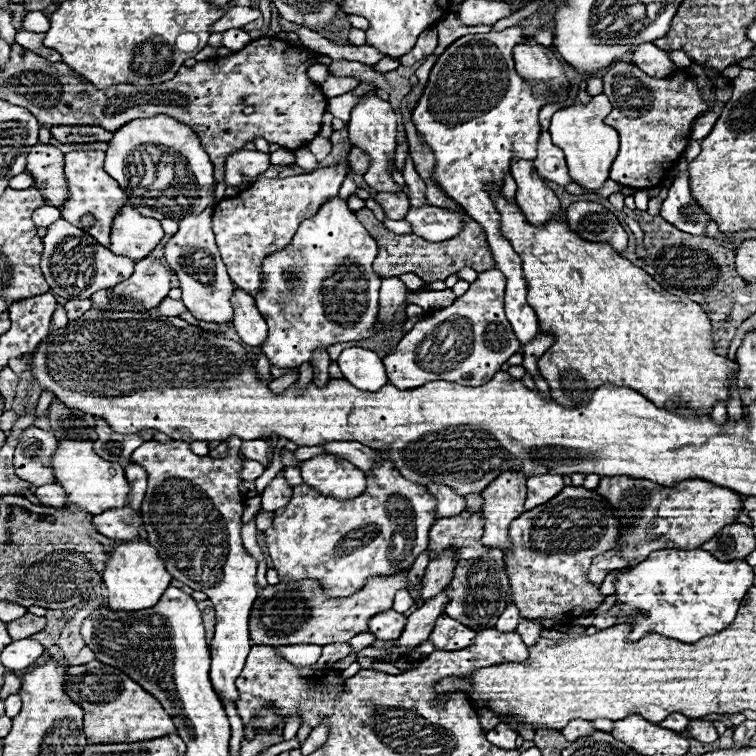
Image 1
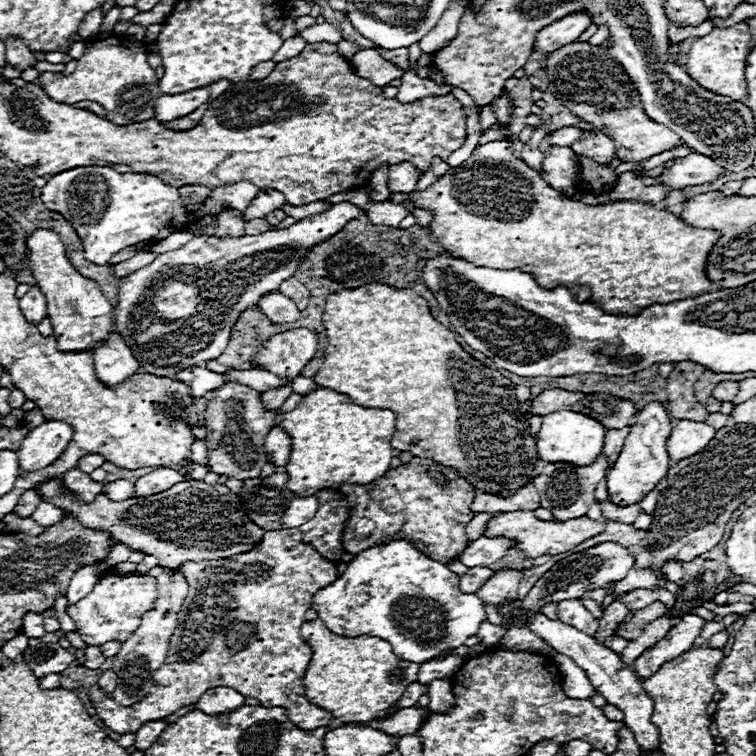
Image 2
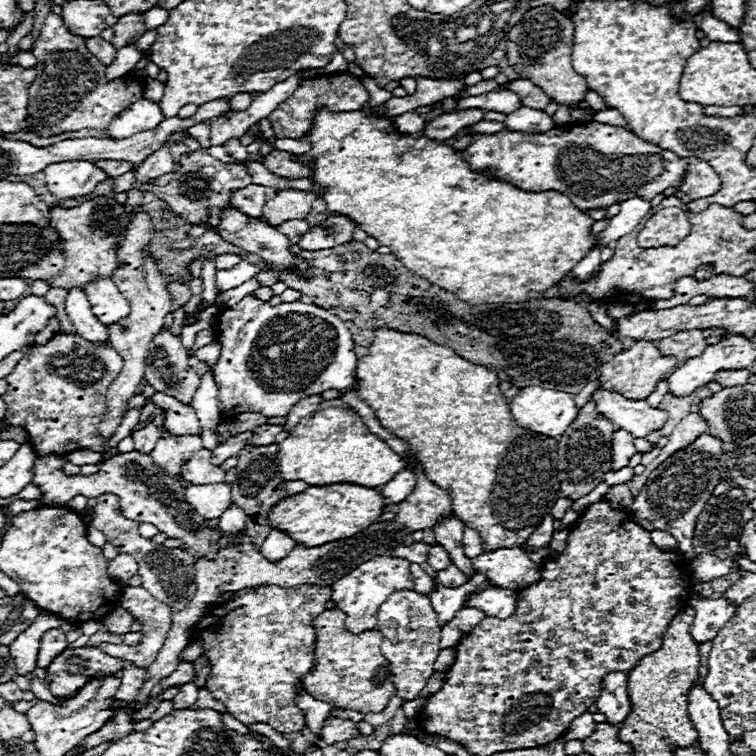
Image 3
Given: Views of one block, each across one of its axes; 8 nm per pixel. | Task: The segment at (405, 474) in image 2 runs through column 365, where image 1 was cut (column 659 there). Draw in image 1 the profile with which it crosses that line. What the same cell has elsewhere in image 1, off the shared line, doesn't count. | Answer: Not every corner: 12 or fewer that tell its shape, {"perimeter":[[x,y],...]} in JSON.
{"perimeter":[[608,476],[596,492],[624,524],[588,578],[654,550],[700,548],[744,504],[706,480],[668,488]]}

